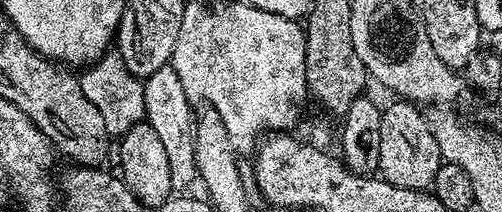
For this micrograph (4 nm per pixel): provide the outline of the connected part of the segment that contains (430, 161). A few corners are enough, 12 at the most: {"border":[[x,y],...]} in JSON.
{"border":[[386,105],[380,163],[396,187],[429,190],[443,159],[426,113]]}

